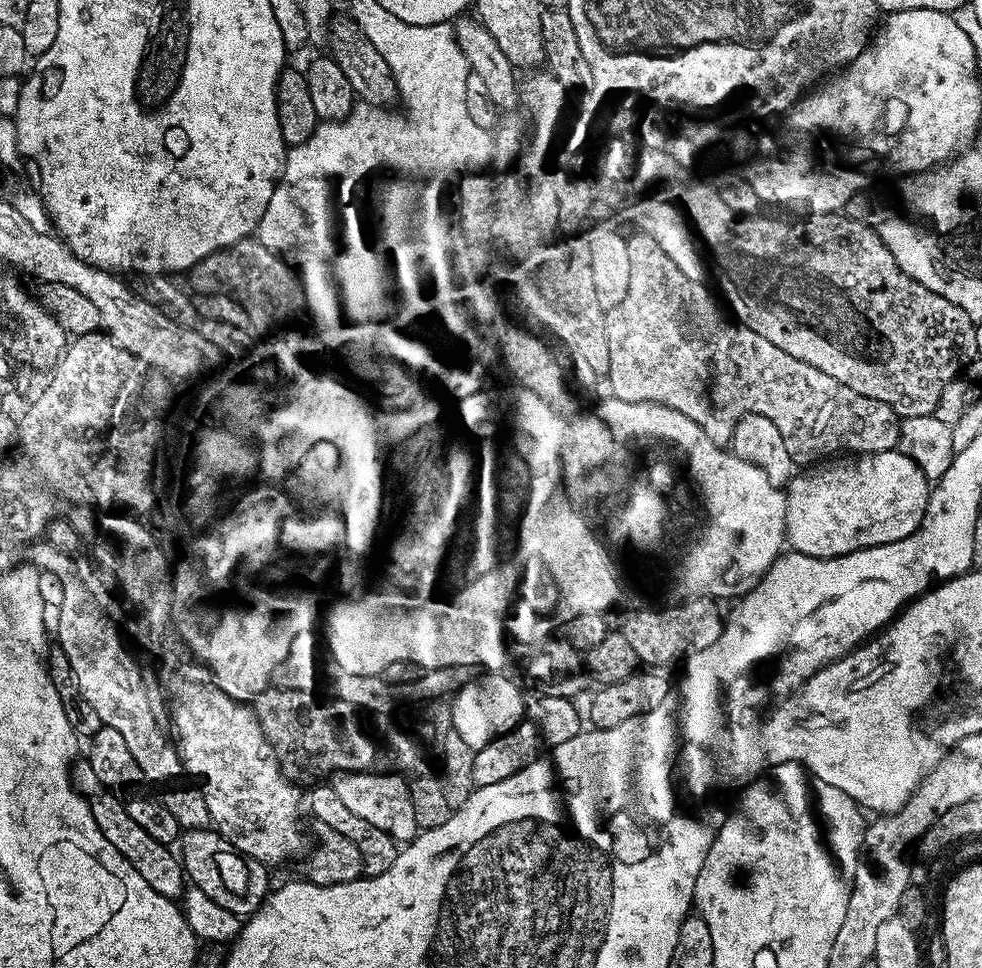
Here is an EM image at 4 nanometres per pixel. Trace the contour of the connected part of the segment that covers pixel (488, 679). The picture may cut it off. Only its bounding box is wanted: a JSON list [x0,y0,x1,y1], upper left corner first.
[450,672,526,750]

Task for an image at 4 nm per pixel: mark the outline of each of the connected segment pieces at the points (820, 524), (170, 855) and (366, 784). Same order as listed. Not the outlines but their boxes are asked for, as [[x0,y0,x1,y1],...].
[[786,450,930,560],[74,758,186,900],[331,770,418,842]]

